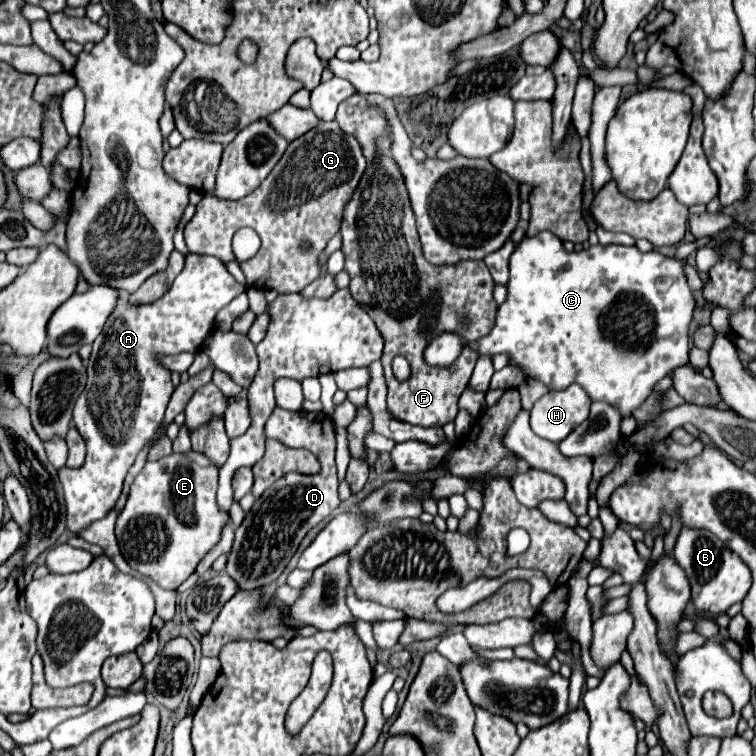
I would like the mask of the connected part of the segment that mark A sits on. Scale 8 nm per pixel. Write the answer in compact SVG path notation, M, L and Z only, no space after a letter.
M186 254L184 270L160 300L142 308L118 300L102 334L94 340L88 360L88 382L74 406L72 422L86 442L84 466L58 470L70 532L80 532L114 508L124 476L160 428L174 384L170 382L170 372L154 362L154 356L198 352L214 328L218 310L242 292L244 286L232 278L218 258Z

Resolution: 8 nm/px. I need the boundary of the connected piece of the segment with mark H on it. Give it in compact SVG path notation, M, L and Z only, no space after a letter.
M570 384L562 392L548 392L530 410L530 426L538 436L560 442L588 418L590 404L578 384Z

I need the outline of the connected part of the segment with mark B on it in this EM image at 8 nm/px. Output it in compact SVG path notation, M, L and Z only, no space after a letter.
M682 526L674 548L674 560L678 560L688 576L692 586L692 604L700 612L708 612L714 616L724 614L732 604L744 600L752 584L748 566L734 552L730 552L730 548L726 548L722 540L706 530Z

